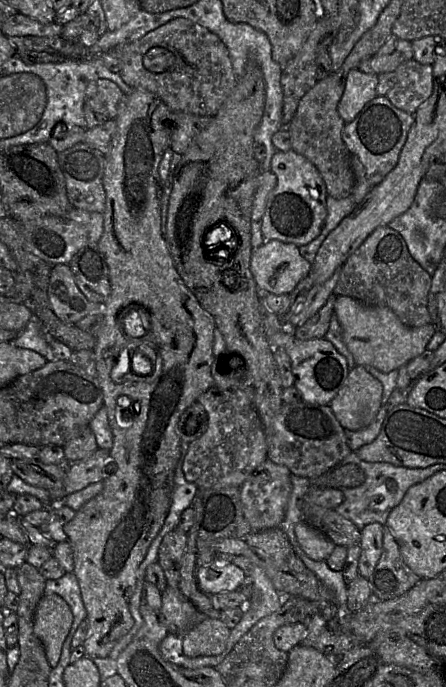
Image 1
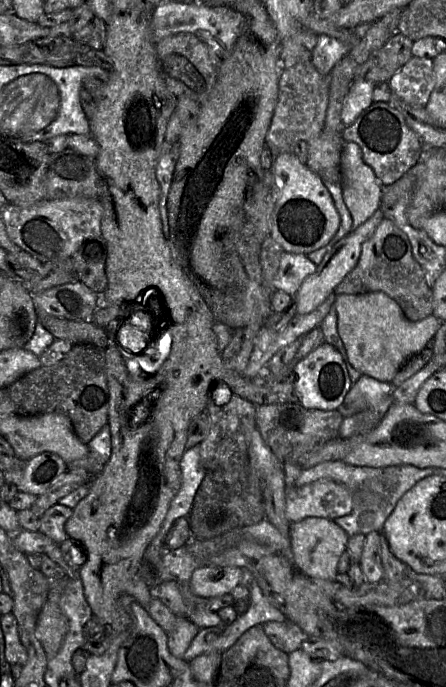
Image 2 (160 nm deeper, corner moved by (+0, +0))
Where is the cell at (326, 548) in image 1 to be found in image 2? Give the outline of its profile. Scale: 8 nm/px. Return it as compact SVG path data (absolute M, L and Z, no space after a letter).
M307 517L290 523L291 561L295 568L310 579L335 581L341 555L347 549L349 536L334 520Z

